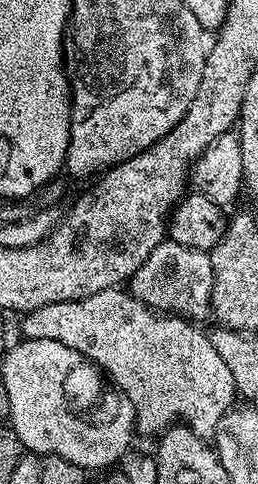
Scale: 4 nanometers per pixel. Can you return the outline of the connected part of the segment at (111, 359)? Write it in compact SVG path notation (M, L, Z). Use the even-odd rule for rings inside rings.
M107 287L85 299L42 305L27 312L20 323L23 338L62 341L62 345L70 345L70 349L85 355L134 405L136 430L141 436L159 436L179 423L198 436L215 436L218 421L222 421L224 414L237 402L238 392L230 368L222 361L218 349L214 349L211 334L207 330L199 331L195 322L183 317L157 313L127 290L120 290L124 289Z

